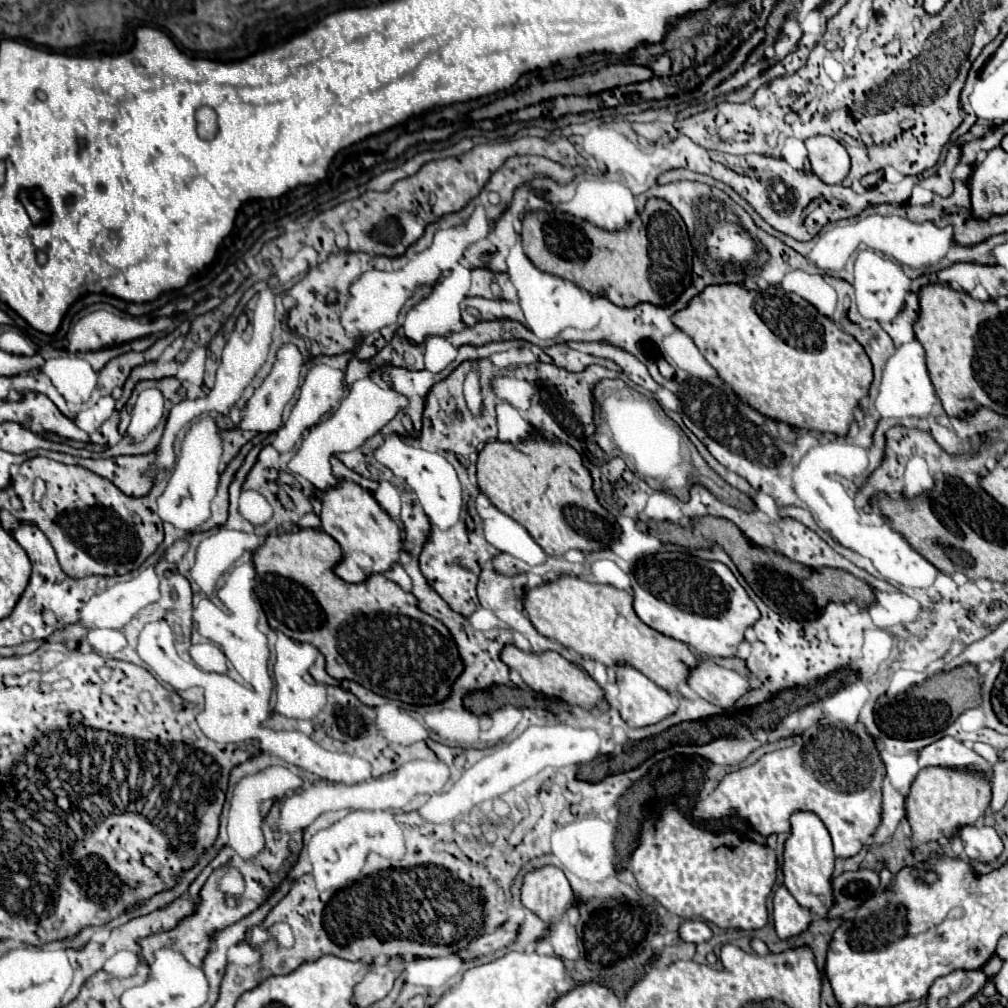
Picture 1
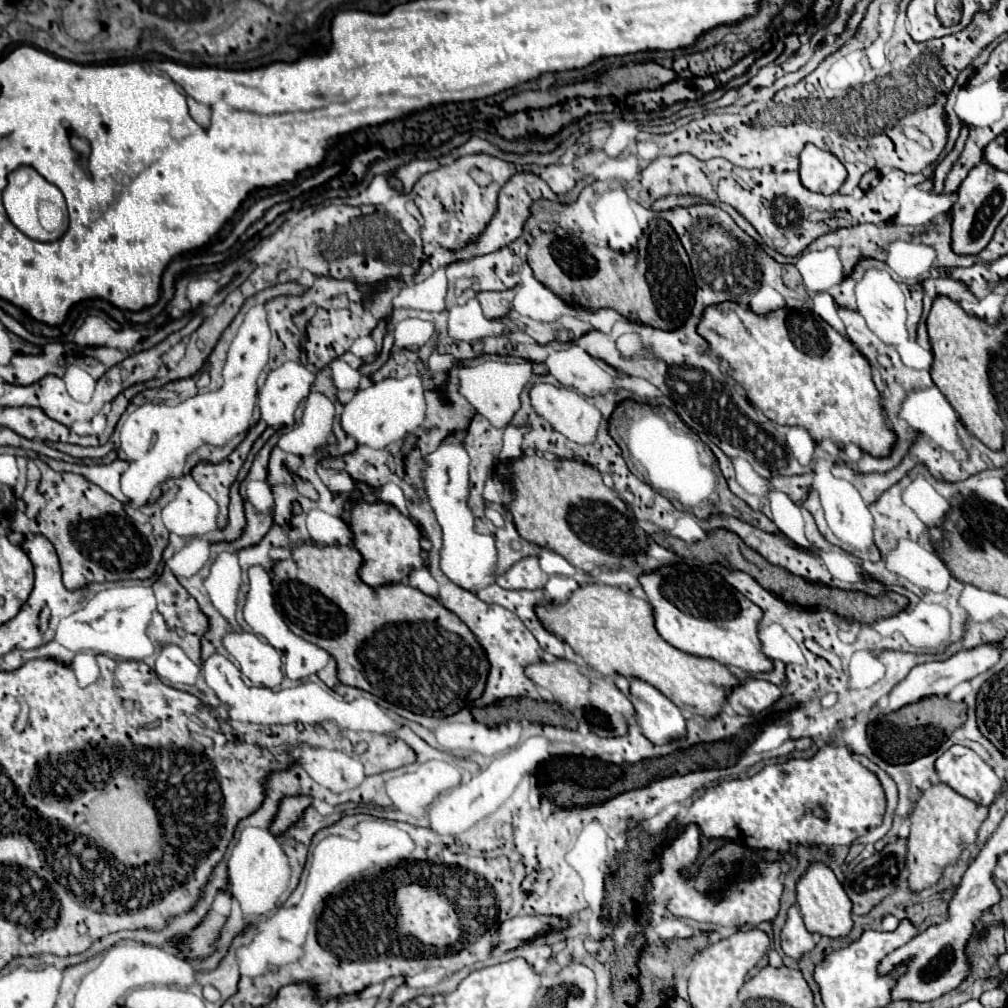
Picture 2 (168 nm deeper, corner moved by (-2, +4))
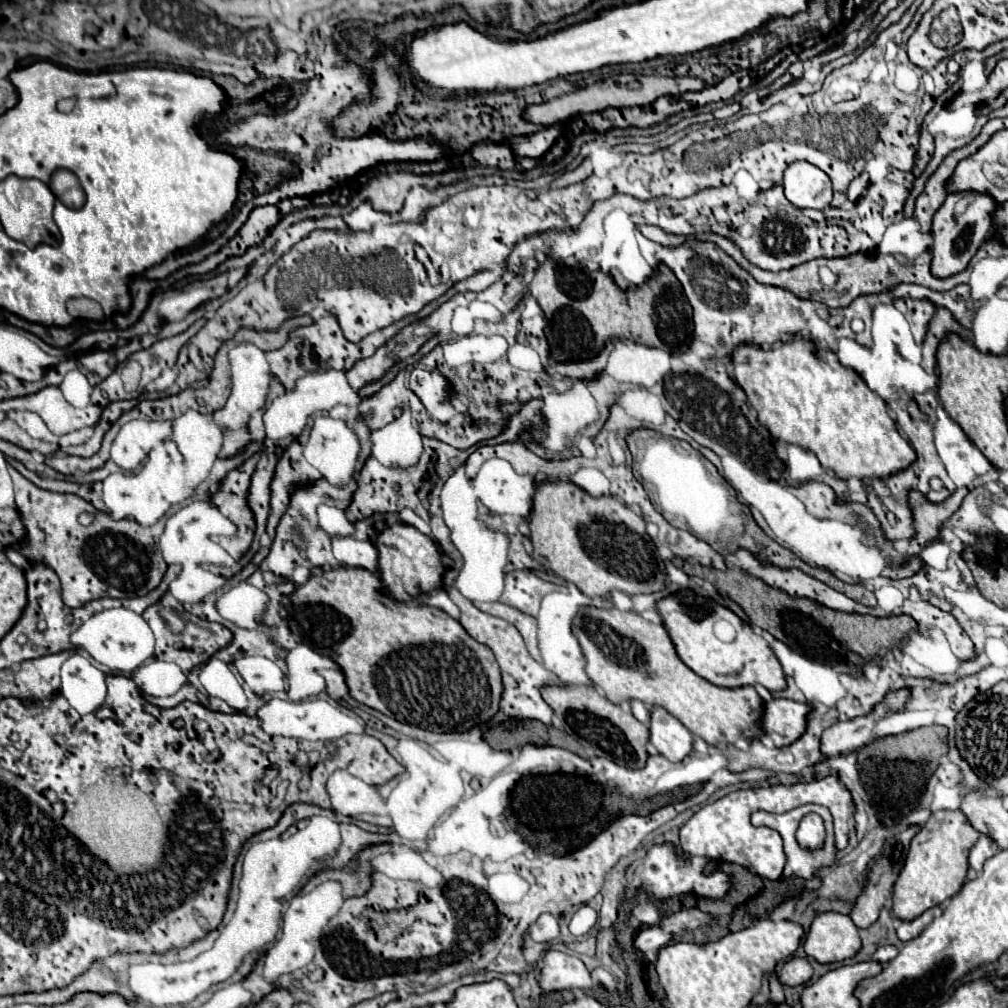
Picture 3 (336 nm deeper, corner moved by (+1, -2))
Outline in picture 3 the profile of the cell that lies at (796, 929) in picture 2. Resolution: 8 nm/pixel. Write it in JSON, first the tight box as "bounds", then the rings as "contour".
{"bounds":[779,959,813,987],"contour":[[[789,959],[787,963],[783,963],[783,969],[779,973],[779,983],[787,985],[787,987],[797,987],[797,985],[807,985],[809,979],[813,975],[813,969],[809,965],[809,961],[805,959]]]}

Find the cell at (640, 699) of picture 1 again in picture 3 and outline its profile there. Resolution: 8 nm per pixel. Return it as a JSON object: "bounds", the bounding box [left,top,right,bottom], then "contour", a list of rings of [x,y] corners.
{"bounds":[651,707,693,763],"contour":[[[651,707],[651,745],[669,761],[679,763],[693,751],[693,735],[661,707]]]}

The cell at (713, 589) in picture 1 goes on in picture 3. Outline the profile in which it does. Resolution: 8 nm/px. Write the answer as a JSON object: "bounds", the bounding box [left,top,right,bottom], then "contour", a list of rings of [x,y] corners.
{"bounds":[657,591,787,691],"contour":[[[691,591],[661,599],[657,607],[673,639],[677,655],[705,681],[727,689],[757,683],[767,687],[769,691],[783,691],[787,687],[783,667],[767,645],[767,641],[761,635],[755,635],[751,625],[743,623],[727,607],[721,607],[697,593],[691,595]]]}

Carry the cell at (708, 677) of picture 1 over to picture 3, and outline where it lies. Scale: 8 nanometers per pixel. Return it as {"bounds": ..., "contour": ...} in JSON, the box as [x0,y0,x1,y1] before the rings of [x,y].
{"bounds":[761,699,811,747],"contour":[[[773,699],[771,703],[765,703],[761,727],[765,729],[767,739],[775,743],[775,747],[789,747],[805,733],[809,711],[811,707],[807,703]]]}

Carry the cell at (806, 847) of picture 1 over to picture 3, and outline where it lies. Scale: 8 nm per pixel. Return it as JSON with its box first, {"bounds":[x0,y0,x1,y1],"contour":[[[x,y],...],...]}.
{"bounds":[805,913,861,963],"contour":[[[821,913],[815,917],[807,939],[805,953],[817,963],[837,963],[853,957],[861,949],[859,929],[847,915]]]}

